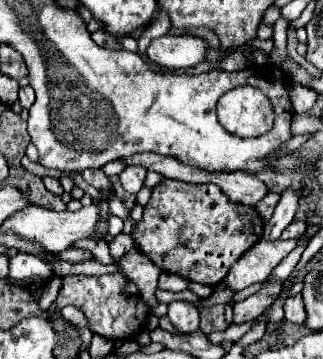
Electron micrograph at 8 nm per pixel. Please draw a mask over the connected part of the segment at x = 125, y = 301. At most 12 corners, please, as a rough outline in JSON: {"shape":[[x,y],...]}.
{"shape":[[125,274],[63,276],[57,308],[77,306],[91,330],[131,340],[149,310],[123,294]]}

